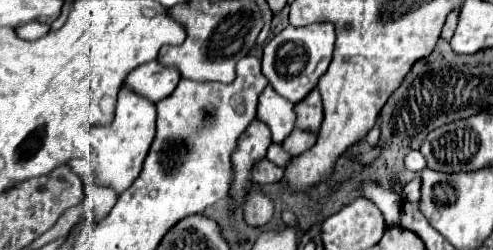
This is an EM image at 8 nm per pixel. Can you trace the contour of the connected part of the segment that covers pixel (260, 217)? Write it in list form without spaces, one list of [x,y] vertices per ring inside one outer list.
[[[251,189],[243,205],[243,219],[249,227],[263,227],[273,217],[273,201],[259,189]]]

